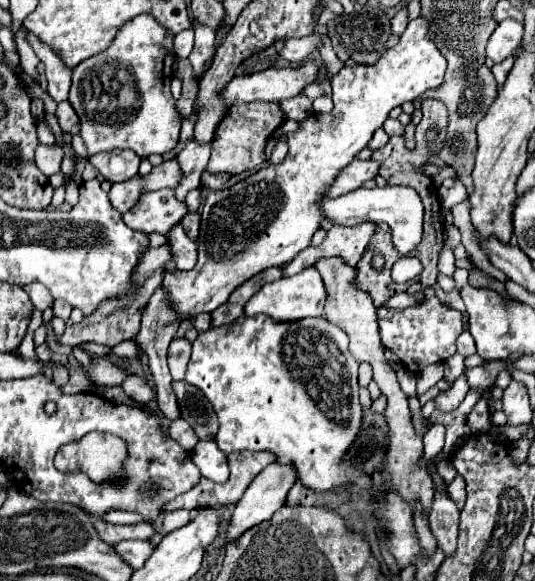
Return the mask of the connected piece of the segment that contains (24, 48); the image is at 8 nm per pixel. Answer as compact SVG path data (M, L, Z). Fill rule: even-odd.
M24 26L16 32L16 44L18 44L18 54L20 54L20 64L26 74L35 80L39 80L38 65L40 60L34 54L34 50L30 48L30 44L26 42L26 34L24 32L26 32Z

